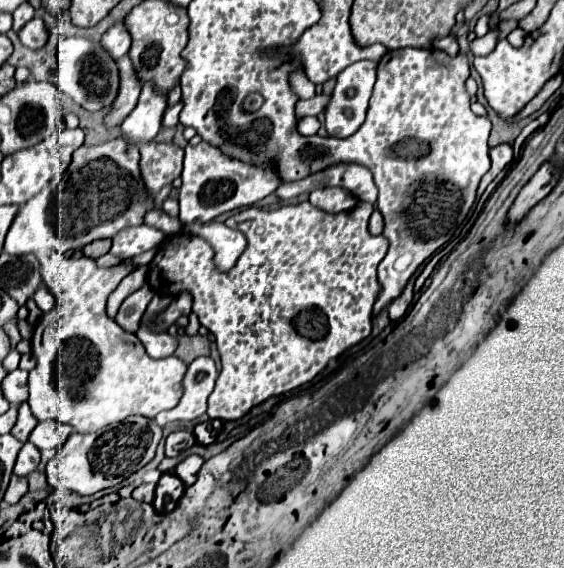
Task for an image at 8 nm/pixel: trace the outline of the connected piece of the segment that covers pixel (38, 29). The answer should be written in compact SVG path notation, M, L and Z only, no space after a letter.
M35 16L31 22L25 24L25 28L19 32L19 40L31 48L31 50L37 50L37 48L43 48L49 40L49 30L43 22L43 18Z

